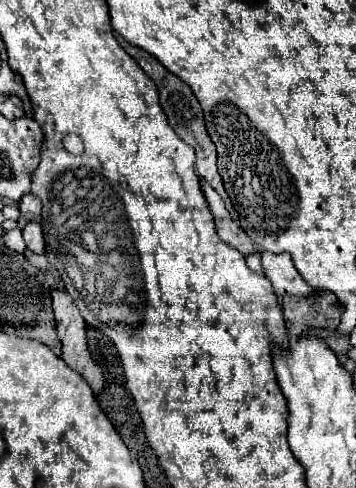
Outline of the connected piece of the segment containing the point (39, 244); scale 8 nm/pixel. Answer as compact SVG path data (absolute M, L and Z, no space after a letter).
M29 222L25 228L23 228L23 238L27 242L27 248L35 254L45 254L45 242L43 242L43 232L41 232L41 226L39 224L33 224Z

